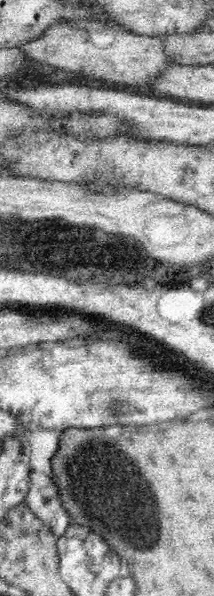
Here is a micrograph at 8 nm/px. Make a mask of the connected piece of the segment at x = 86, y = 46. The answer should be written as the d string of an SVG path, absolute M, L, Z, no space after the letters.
M55 19L47 25L47 29L43 29L43 33L39 37L35 37L27 43L19 43L17 48L24 53L29 61L38 65L49 64L59 69L82 74L101 85L117 86L119 83L143 85L149 79L153 79L168 64L158 36L137 35L124 30L119 25L101 19Z

